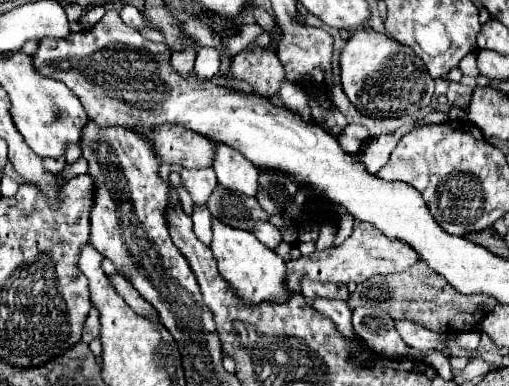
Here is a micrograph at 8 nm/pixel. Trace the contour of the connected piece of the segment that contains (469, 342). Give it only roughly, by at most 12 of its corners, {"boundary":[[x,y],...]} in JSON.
{"boundary":[[479,331],[457,335],[457,345],[465,351],[475,351]]}

